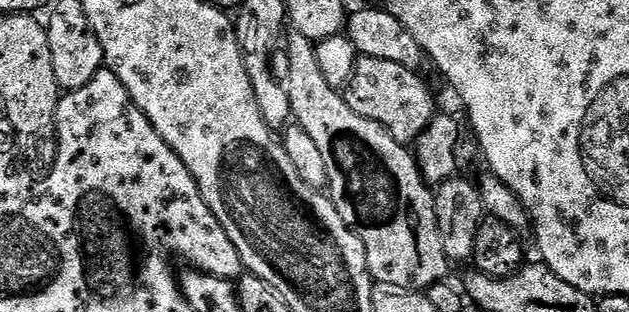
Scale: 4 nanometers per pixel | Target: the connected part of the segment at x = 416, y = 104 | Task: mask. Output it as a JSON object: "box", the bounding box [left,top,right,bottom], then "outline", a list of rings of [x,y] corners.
{"box":[343,58,434,145],"outline":[[[383,58],[358,59],[348,84],[343,89],[347,106],[371,122],[379,122],[395,138],[395,142],[412,145],[434,118],[433,98],[418,73],[399,66],[399,62],[383,62]]]}

